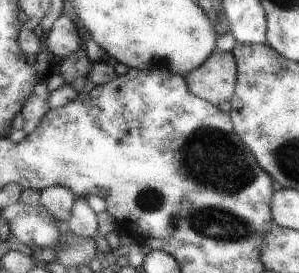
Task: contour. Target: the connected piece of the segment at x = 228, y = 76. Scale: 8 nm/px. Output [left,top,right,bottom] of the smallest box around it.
[185,51,239,106]

